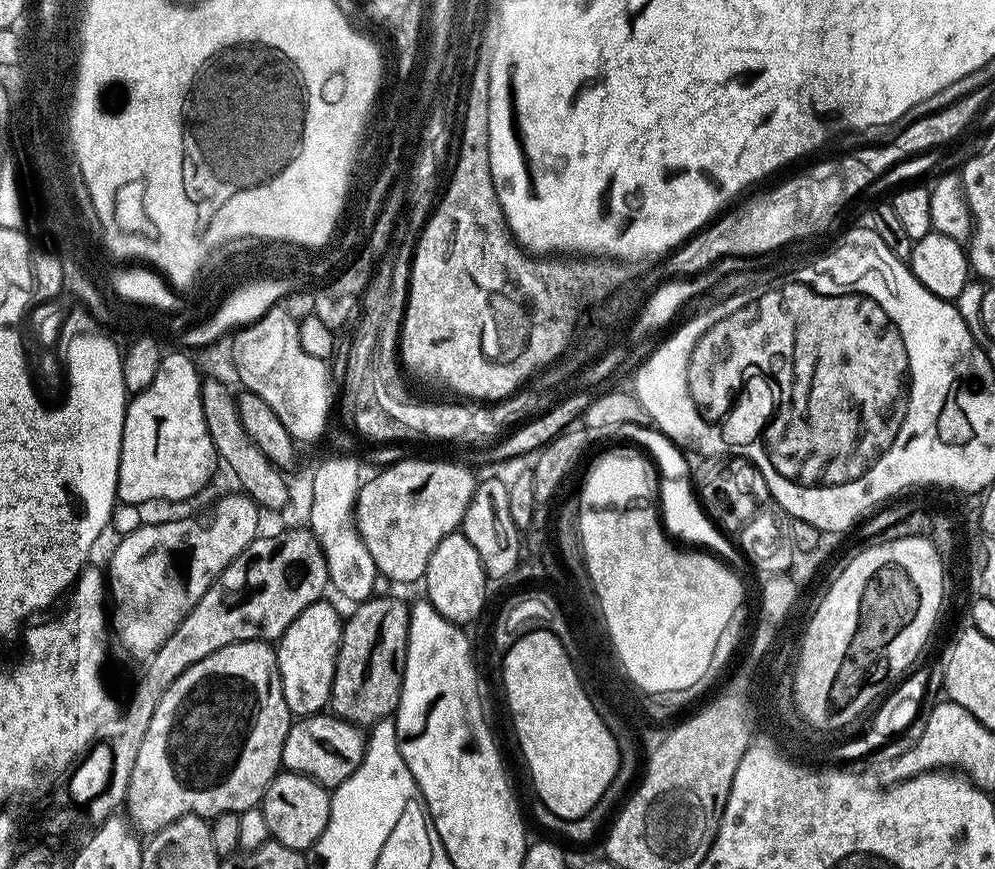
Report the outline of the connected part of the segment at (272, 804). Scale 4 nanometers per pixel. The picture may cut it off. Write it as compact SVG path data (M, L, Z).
M287 770L281 771L273 778L262 801L266 822L272 831L272 839L301 850L311 849L322 834L322 830L326 830L331 805L329 789L323 784L317 784L308 776Z

